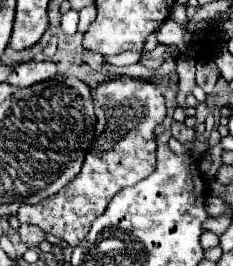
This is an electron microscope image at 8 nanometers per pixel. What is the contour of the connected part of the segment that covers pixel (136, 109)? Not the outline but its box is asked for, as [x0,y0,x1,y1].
[17,75,167,247]

